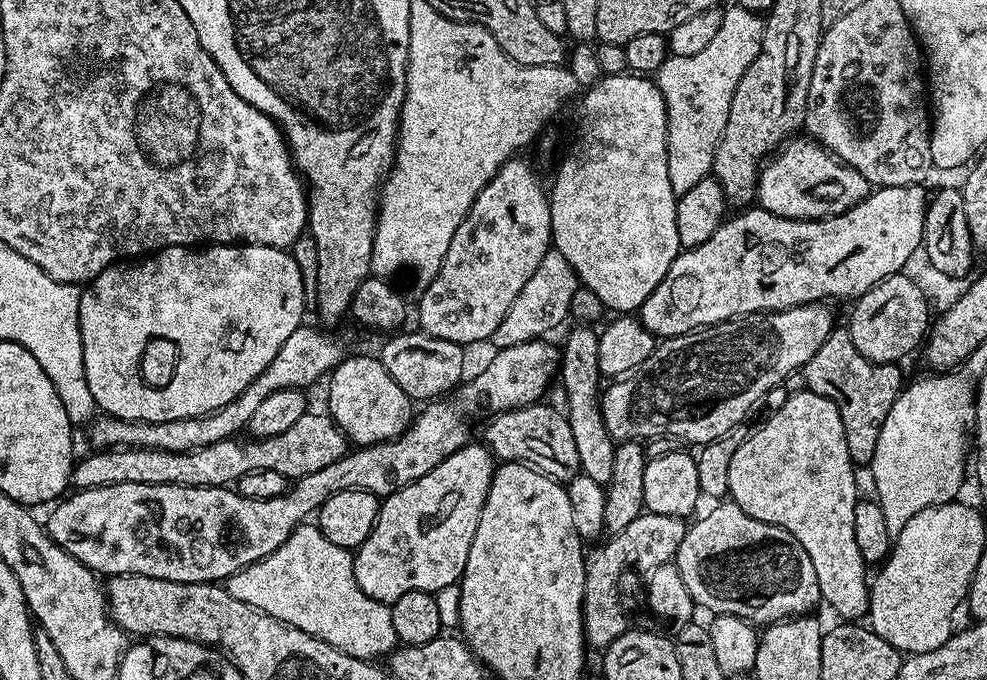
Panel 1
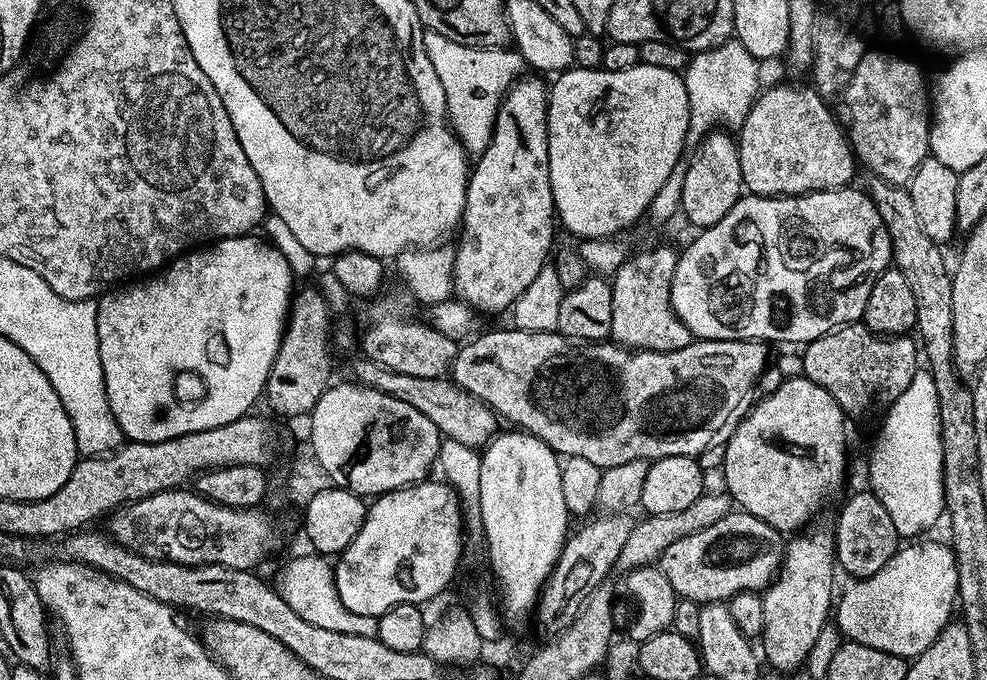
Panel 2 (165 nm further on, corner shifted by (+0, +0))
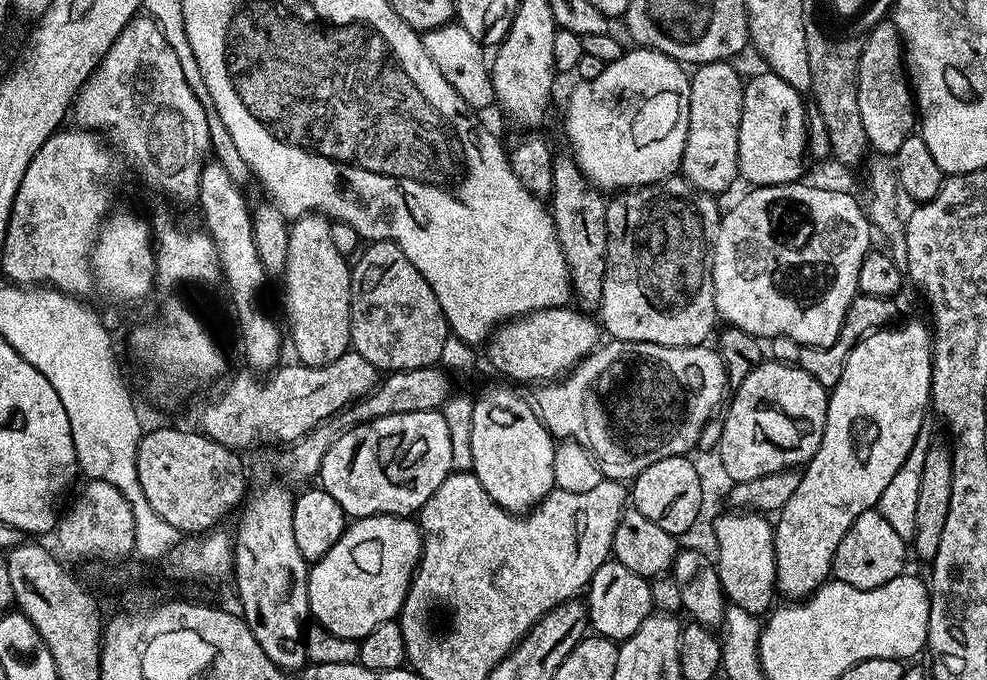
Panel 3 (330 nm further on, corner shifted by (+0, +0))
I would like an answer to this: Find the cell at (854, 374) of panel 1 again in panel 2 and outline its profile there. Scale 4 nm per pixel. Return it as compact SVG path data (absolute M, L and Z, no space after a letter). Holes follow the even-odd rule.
M863 322L843 324L833 332L822 334L822 338L814 338L802 348L803 376L814 382L814 386L822 386L822 390L826 390L826 394L830 394L830 398L834 398L834 402L838 402L838 406L849 417L862 415L875 400L896 400L898 394L910 386L921 360L921 349L911 335L882 336L879 332L871 332Z

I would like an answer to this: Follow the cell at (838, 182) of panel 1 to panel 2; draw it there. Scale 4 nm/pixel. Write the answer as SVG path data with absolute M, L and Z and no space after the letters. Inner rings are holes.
M780 84L777 88L765 87L752 104L750 114L746 114L746 122L738 129L738 162L742 162L742 178L745 189L754 196L801 196L807 192L821 192L822 190L834 190L835 188L846 188L853 183L852 175L858 169L854 153L849 145L845 129L836 121L834 113L828 109L829 101L816 91L815 87L795 88L792 84Z

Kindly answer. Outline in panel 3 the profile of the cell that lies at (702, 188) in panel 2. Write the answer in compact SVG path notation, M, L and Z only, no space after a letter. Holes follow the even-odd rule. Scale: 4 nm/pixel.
M699 84L690 86L690 122L679 171L697 192L721 194L738 180L738 126L742 122L744 84Z

